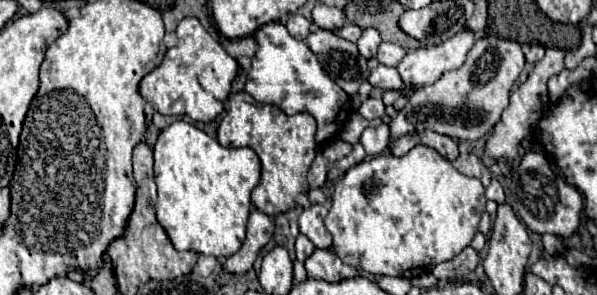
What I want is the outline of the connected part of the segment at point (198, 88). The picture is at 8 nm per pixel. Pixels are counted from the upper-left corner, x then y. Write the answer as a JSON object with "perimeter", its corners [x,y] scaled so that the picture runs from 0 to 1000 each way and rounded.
{"perimeter":[[[310,58],[296,85],[296,132],[296,153],[280,166],[270,220],[236,268],[233,315],[246,349],[256,349],[270,390],[357,410],[374,376],[387,275],[397,247],[397,207],[380,186],[327,58]]]}

